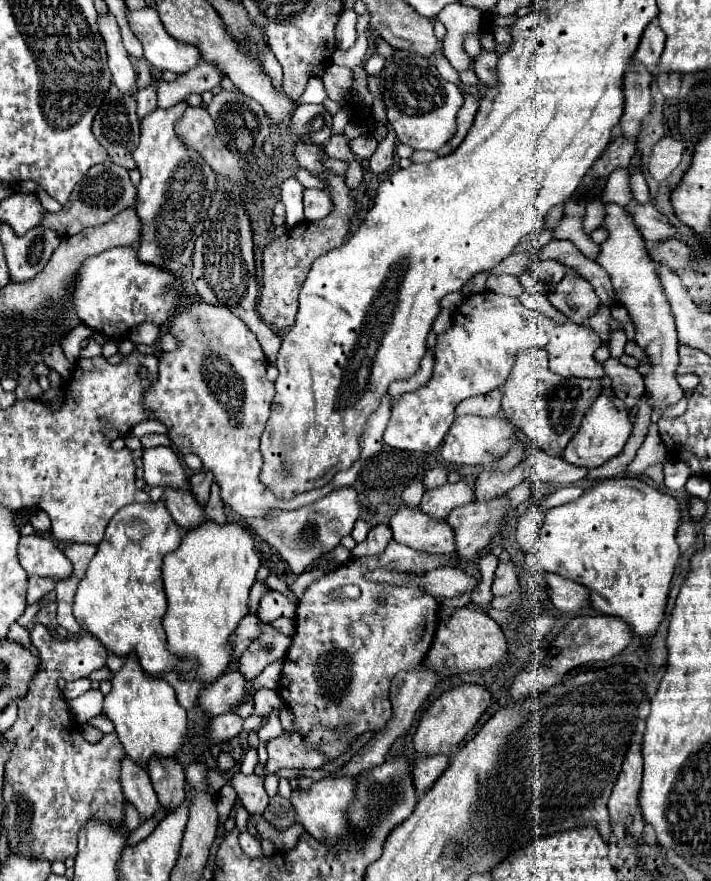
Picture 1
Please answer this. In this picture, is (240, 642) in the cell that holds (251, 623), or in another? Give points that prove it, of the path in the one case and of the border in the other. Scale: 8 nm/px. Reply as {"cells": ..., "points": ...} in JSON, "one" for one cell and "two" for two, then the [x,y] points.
{"cells":"one","points":[[245,633]]}

